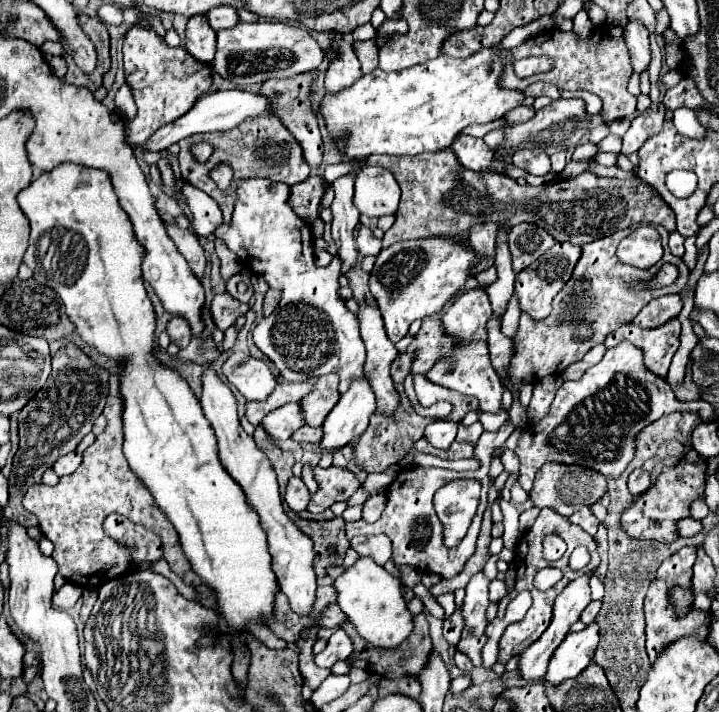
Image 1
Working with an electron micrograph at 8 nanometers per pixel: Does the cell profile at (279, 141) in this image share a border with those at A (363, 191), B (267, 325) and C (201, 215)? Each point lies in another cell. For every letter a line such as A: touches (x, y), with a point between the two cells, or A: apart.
A: apart
B: touches (265, 178)
C: touches (210, 197)

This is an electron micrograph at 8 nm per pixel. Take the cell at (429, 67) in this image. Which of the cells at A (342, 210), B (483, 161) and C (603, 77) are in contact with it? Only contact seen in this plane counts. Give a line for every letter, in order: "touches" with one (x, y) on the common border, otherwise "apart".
A: touches (349, 155)
B: touches (456, 138)
C: touches (501, 77)

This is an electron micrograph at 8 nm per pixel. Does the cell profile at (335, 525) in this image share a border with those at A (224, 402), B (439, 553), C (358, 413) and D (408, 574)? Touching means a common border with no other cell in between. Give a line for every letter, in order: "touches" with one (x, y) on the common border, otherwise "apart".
A: touches (313, 546)
B: touches (345, 532)
C: apart
D: apart

